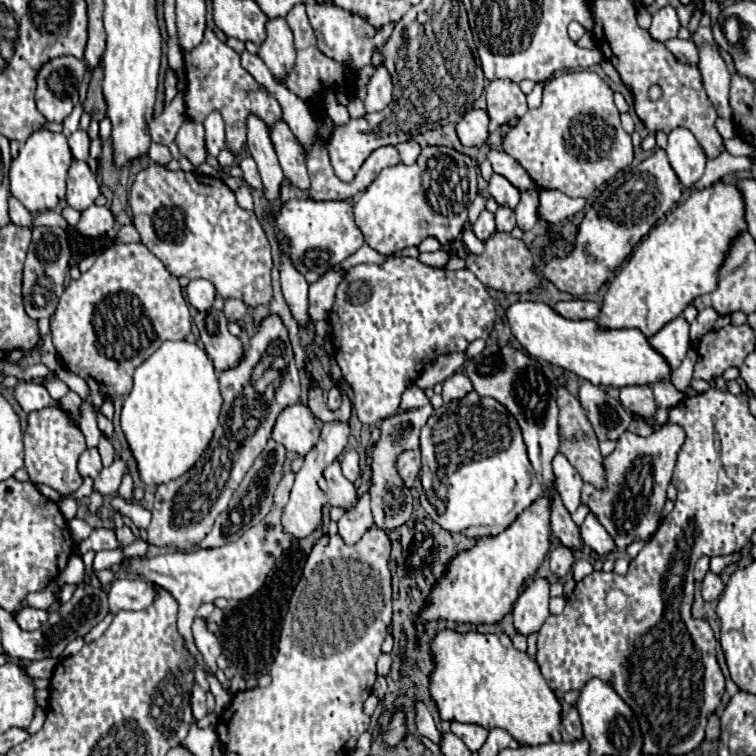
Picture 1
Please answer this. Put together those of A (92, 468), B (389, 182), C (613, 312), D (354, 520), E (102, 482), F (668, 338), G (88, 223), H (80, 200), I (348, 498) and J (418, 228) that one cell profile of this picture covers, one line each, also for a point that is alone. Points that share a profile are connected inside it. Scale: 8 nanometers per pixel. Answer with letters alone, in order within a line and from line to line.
A
B J
C
D
E
F
G
H
I

